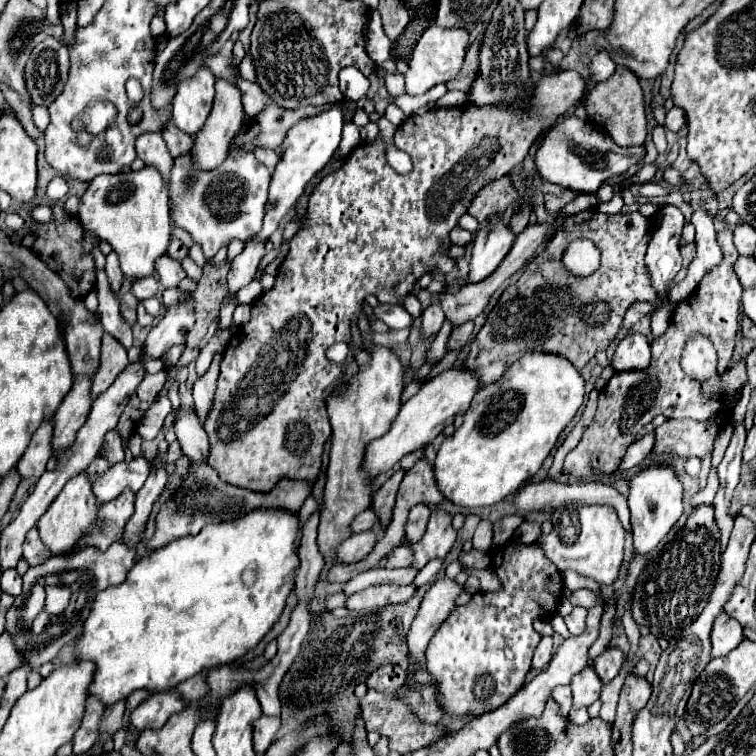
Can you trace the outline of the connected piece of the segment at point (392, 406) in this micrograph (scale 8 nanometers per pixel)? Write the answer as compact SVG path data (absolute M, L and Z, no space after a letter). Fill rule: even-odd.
M376 345L372 351L372 361L360 373L350 379L338 395L328 397L328 413L332 425L332 449L328 479L324 487L324 505L320 509L320 527L318 527L318 547L326 563L340 563L336 547L352 535L350 523L358 513L370 507L372 501L372 477L364 467L364 449L370 441L382 437L394 423L400 411L400 395L404 389L402 383L404 369L394 351Z

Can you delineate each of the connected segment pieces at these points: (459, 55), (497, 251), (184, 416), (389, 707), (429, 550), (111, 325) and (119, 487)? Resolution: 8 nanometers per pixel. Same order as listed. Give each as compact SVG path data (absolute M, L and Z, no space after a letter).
M430 25L418 39L412 59L408 61L410 71L406 73L406 93L422 95L434 85L450 81L462 67L466 47L468 47L468 37L470 33L466 29L446 29L446 27L442 29L438 25Z
M494 223L494 225L488 225L486 229L478 229L474 237L468 279L464 283L450 285L448 291L458 293L462 287L480 283L486 277L490 277L498 269L502 259L508 255L512 243L514 243L514 235L508 231L506 223Z
M179 406L174 414L174 430L184 455L192 463L206 463L208 461L208 437L202 425L198 423L195 408Z
M368 691L362 703L362 719L366 723L366 731L376 731L380 735L386 735L390 739L390 750L397 751L401 755L431 745L441 739L447 733L439 724L422 725L416 721L416 717L396 699L396 695L380 695L376 691Z
M434 509L424 537L420 539L420 543L410 545L414 549L412 565L416 569L422 569L428 561L436 557L446 557L454 541L456 541L456 529L452 527L452 515L442 509Z
M96 269L96 285L98 285L98 311L96 317L102 323L104 331L110 333L116 341L120 341L126 349L133 345L132 327L124 321L120 313L120 303L114 293L108 289L108 277L102 269Z
M134 457L132 461L114 463L112 469L108 469L92 487L98 503L112 501L124 493L128 487L132 493L138 493L144 481L150 475L150 463L144 457Z

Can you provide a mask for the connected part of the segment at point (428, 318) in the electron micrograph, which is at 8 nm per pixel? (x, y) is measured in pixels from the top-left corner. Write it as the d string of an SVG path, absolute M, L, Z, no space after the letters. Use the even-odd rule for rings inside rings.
M432 303L422 313L422 335L436 335L444 323L444 311L438 303Z

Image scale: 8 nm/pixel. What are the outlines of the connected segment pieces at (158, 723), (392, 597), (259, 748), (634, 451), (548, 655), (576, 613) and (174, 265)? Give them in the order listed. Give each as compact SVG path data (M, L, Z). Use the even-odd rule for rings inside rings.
M164 691L158 695L154 693L130 713L130 725L138 733L146 729L160 729L170 715L178 713L184 707L186 705L180 703L180 695L176 695L176 691Z
M376 585L350 595L346 607L350 611L372 611L388 603L404 603L412 599L416 591L418 591L416 585Z
M262 715L260 721L254 723L254 751L264 755L266 749L276 741L276 733L280 729L280 719L272 719Z
M654 433L644 435L644 437L640 437L638 441L634 441L634 443L628 447L624 461L620 463L620 471L626 471L626 469L632 469L632 467L640 465L640 463L648 457L648 453L652 451L652 445L654 445Z
M542 637L536 651L534 651L534 661L532 661L532 669L540 671L548 665L548 661L552 659L552 637Z
M574 607L572 613L564 617L566 627L568 627L568 631L572 635L580 635L584 631L584 627L586 627L586 615L588 615L588 611L584 607Z
M162 255L162 257L156 261L156 271L158 271L160 283L162 283L164 289L168 289L168 287L178 287L178 283L186 277L180 261L170 259L168 255Z

